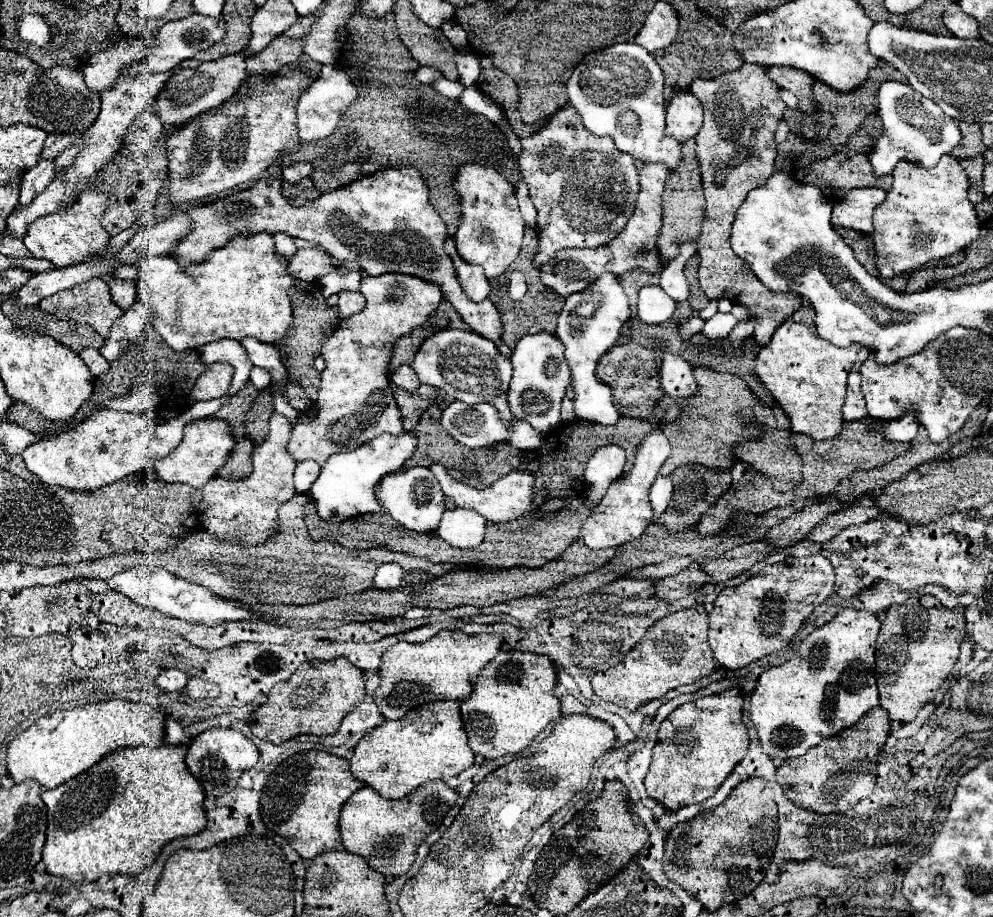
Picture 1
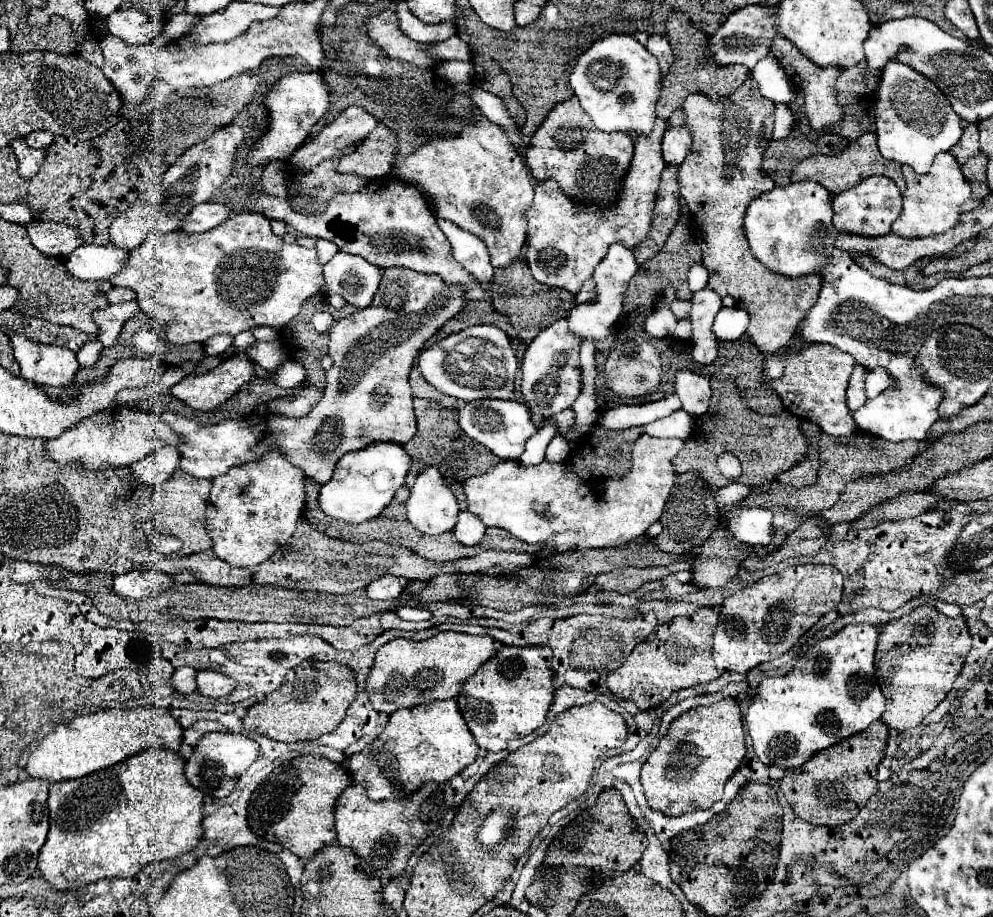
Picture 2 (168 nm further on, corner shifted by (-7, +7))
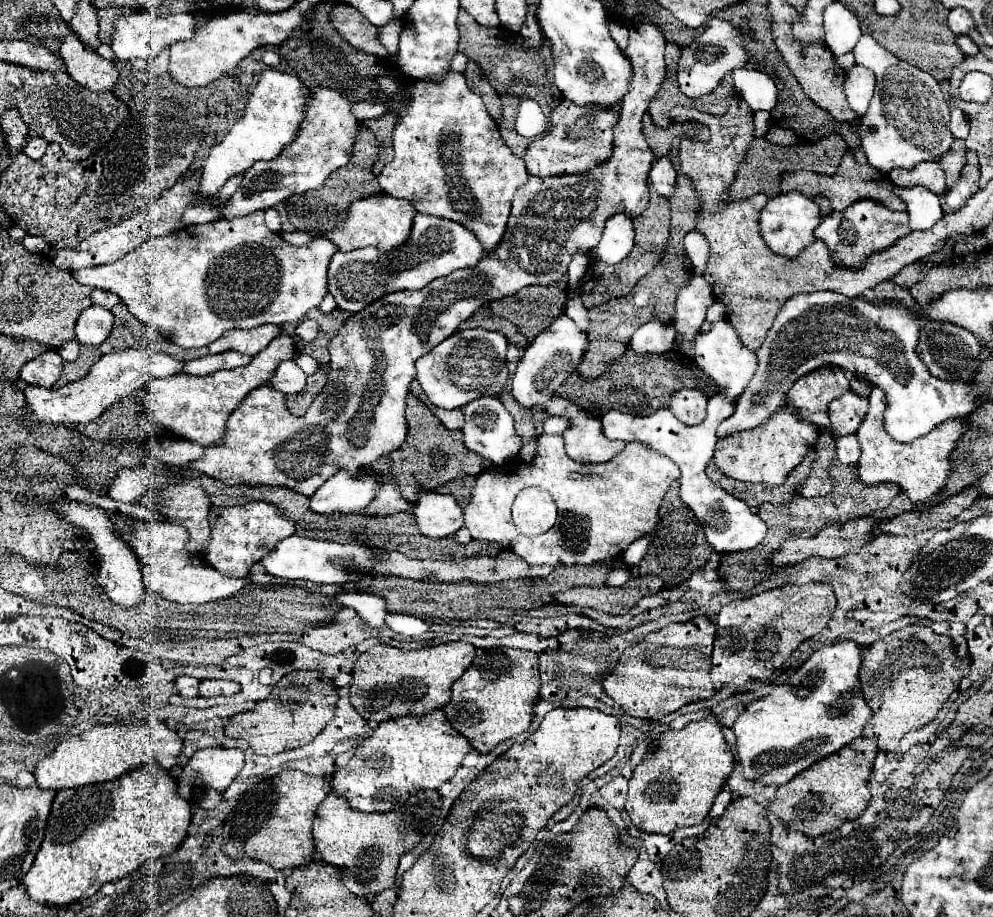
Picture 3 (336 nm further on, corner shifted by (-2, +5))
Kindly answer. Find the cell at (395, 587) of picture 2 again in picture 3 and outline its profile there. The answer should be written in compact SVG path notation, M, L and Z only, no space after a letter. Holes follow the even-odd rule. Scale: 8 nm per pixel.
M340 592L336 596L340 604L354 608L366 624L372 628L384 626L384 616L386 616L386 600L378 594L368 594L368 592Z

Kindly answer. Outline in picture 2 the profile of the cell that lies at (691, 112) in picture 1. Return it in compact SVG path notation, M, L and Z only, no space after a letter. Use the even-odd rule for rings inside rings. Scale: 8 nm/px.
M687 126L671 128L665 132L663 158L667 166L681 166L687 150L691 150L691 132L687 130Z

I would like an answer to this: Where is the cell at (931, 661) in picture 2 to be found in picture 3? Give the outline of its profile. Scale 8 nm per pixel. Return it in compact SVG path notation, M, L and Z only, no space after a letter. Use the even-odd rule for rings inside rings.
M930 628L930 648L926 652L864 652L862 668L860 668L860 680L862 680L862 690L866 696L868 706L872 708L872 718L866 722L866 728L862 736L874 740L880 750L892 752L896 750L900 738L912 730L922 728L924 724L932 722L948 696L956 690L958 682L966 676L966 662L956 656L956 646L950 636L940 636Z

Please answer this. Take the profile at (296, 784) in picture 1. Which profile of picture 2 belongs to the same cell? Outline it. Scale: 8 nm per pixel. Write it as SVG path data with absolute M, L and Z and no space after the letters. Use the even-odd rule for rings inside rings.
M313 754L293 758L271 772L253 792L249 804L249 826L255 834L281 844L297 858L311 858L323 846L337 842L333 806L343 788L351 784L353 782L341 764Z

